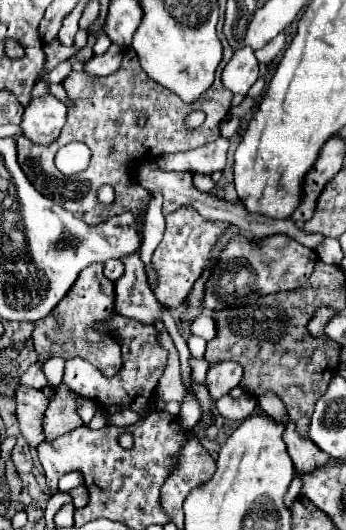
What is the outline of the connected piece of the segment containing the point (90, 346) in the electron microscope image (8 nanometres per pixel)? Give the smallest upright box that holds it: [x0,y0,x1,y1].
[34,265,122,375]

